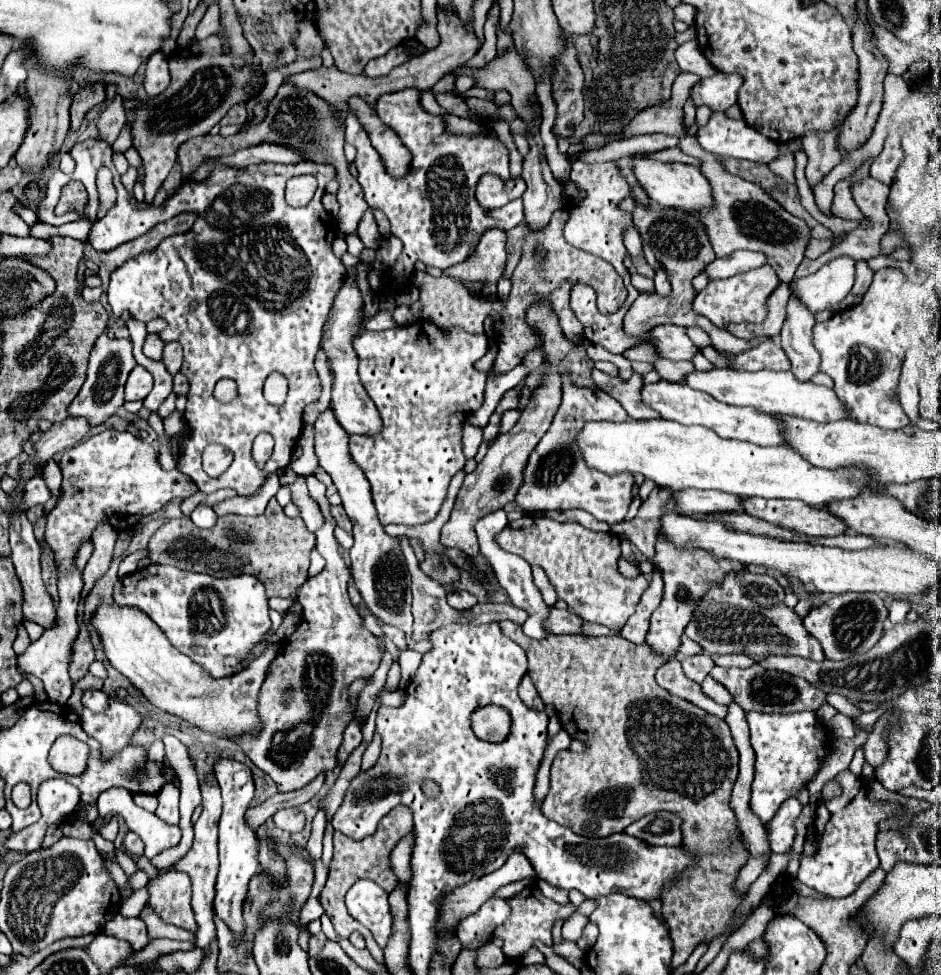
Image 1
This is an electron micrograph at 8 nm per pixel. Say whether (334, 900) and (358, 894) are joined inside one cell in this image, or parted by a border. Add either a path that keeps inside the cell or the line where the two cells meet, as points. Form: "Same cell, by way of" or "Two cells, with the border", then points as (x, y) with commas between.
Two cells, with the border (383, 951), (377, 945), (375, 939), (373, 939), (370, 930), (348, 912), (345, 897), (348, 890), (361, 879), (373, 880), (389, 893)

